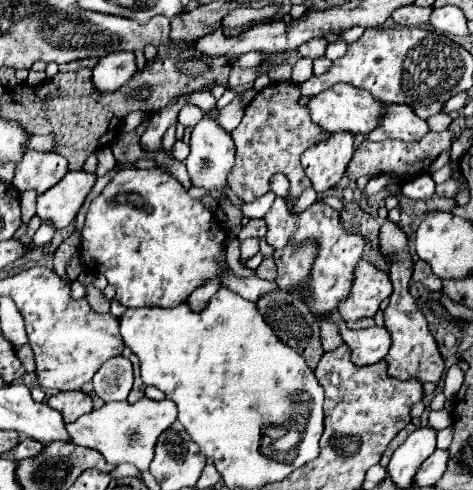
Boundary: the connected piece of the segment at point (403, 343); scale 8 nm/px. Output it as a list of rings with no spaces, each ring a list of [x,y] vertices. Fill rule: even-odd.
[[[386,221],[380,227],[380,247],[384,251],[388,251],[390,255],[394,253],[396,257],[392,257],[392,269],[390,269],[390,279],[394,285],[394,293],[390,295],[390,305],[384,311],[384,327],[388,329],[390,337],[392,337],[392,347],[388,351],[388,355],[384,357],[384,361],[388,363],[388,375],[396,377],[400,381],[406,379],[418,379],[420,383],[438,383],[442,373],[444,373],[444,361],[440,357],[438,351],[438,343],[434,339],[434,335],[428,331],[426,319],[422,315],[422,311],[418,309],[414,297],[408,291],[408,283],[412,277],[412,259],[408,253],[408,239],[406,235],[398,229],[396,223]]]

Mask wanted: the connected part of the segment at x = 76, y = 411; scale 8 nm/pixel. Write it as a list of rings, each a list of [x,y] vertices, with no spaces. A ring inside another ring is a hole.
[[[82,391],[54,393],[48,399],[48,405],[62,413],[64,423],[74,423],[80,415],[86,415],[92,411],[92,399],[90,399],[90,395],[86,395]]]

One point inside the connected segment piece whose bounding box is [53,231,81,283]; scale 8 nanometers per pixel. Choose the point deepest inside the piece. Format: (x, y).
(70, 246)

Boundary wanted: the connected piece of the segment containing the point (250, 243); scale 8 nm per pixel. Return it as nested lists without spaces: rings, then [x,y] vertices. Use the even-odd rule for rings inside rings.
[[[244,239],[242,241],[242,257],[240,257],[240,263],[246,265],[246,261],[250,257],[254,257],[258,251],[260,251],[260,241],[258,239]]]

